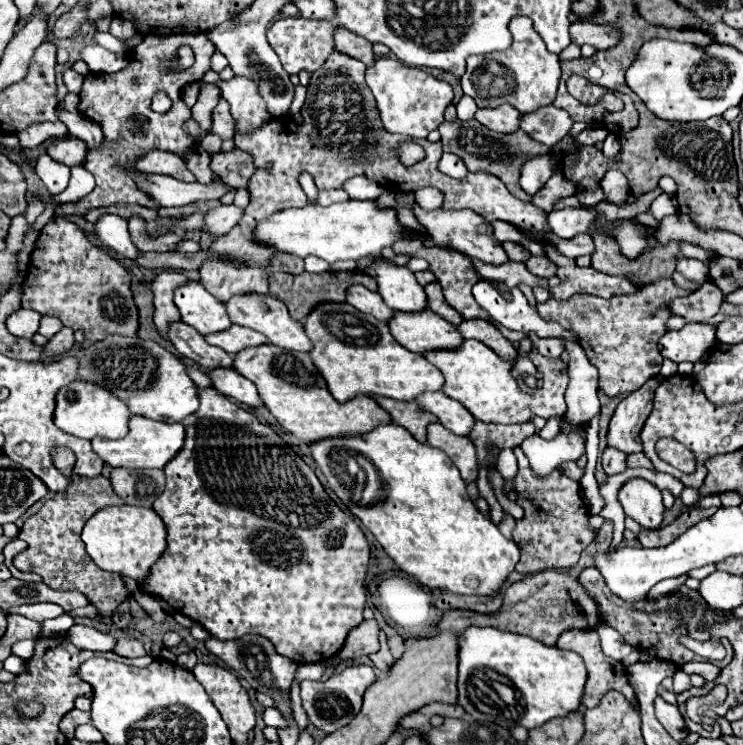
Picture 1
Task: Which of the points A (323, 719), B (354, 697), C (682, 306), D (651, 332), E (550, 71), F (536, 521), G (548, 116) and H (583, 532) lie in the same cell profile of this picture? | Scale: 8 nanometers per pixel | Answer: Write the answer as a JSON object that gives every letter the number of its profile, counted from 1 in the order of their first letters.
{"A":1,"B":1,"C":2,"D":3,"E":4,"F":5,"G":6,"H":5}

